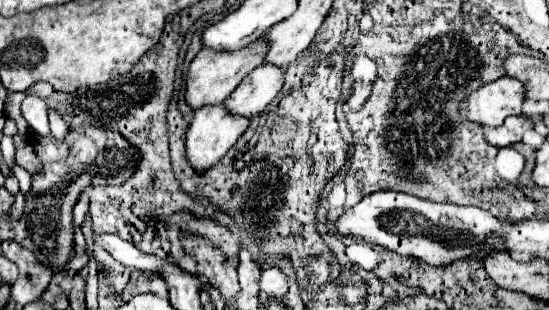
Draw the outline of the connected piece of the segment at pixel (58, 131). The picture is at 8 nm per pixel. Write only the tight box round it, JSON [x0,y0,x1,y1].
[50,110,68,138]

